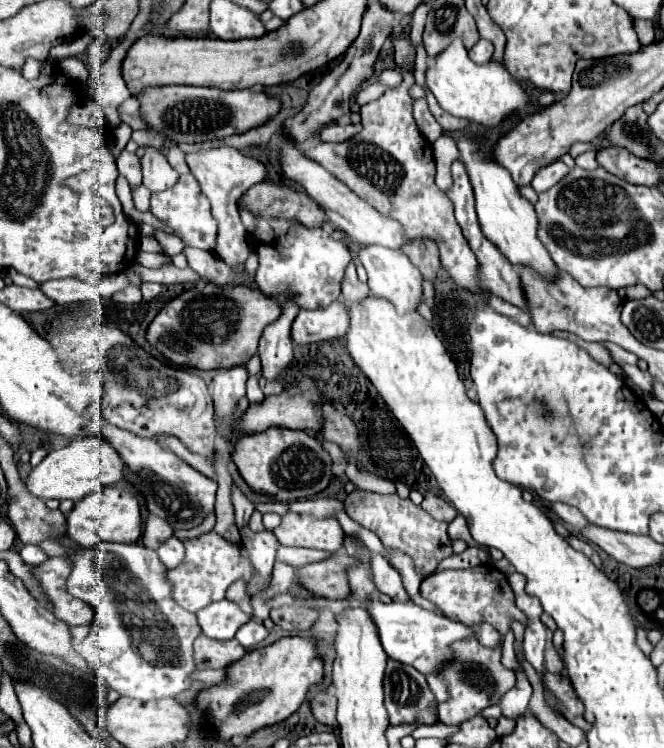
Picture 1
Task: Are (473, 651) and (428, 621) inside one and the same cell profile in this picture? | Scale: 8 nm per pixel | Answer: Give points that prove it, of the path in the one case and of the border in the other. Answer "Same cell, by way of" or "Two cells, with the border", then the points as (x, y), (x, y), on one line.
Two cells, with the border (439, 674), (442, 665), (448, 659), (451, 659), (453, 655), (451, 644), (456, 641), (476, 636), (481, 644), (489, 648), (502, 643)

